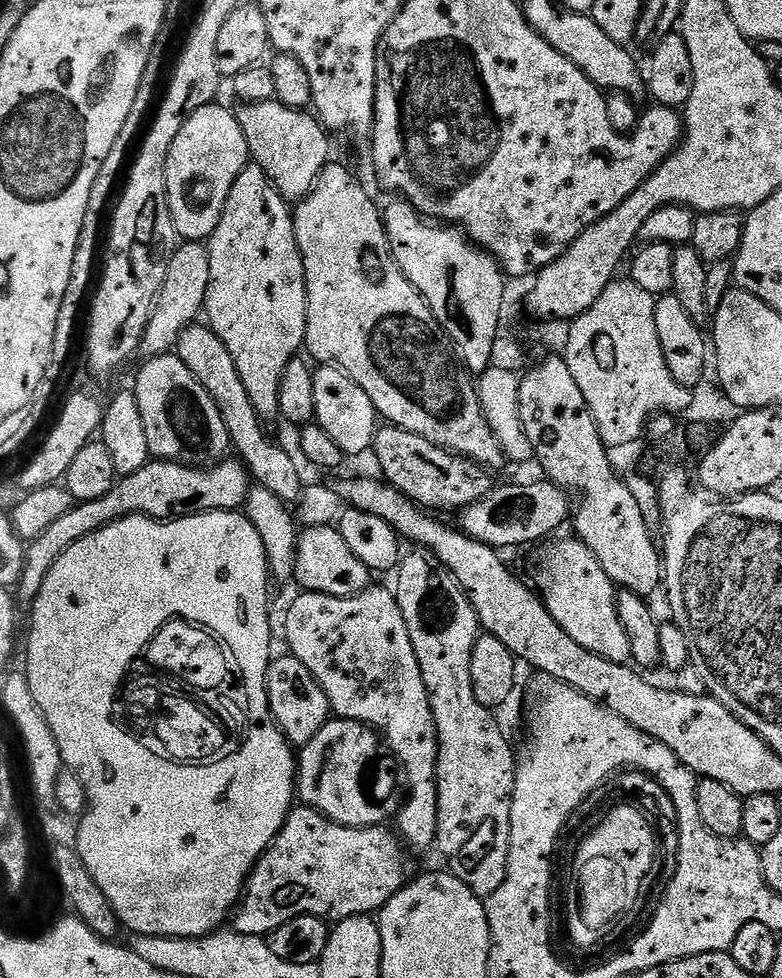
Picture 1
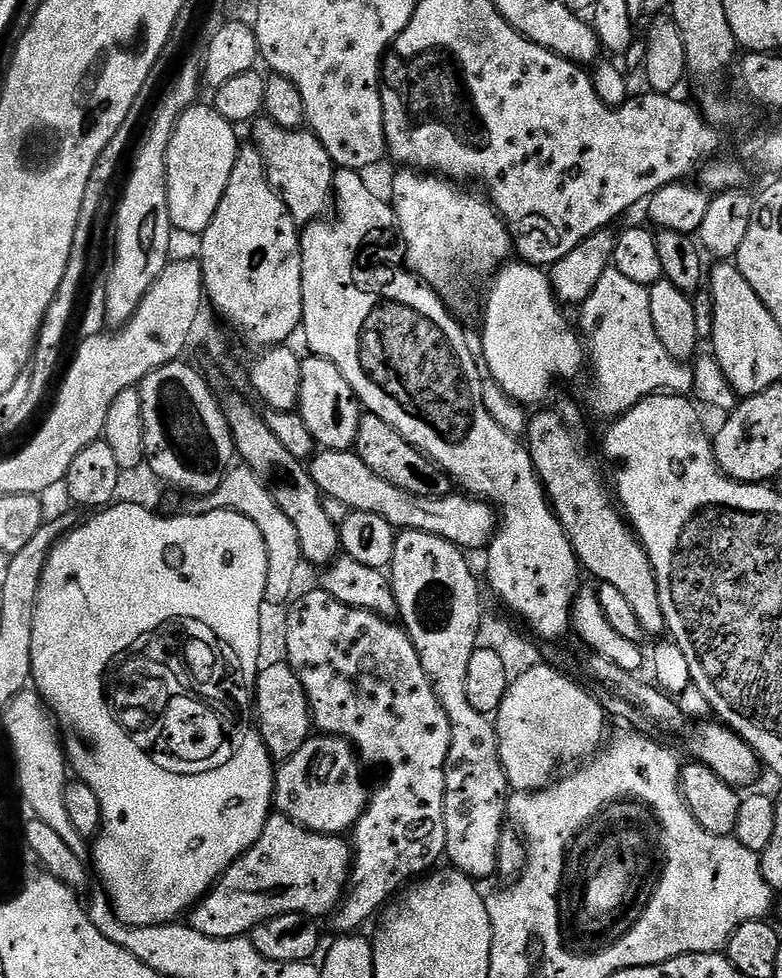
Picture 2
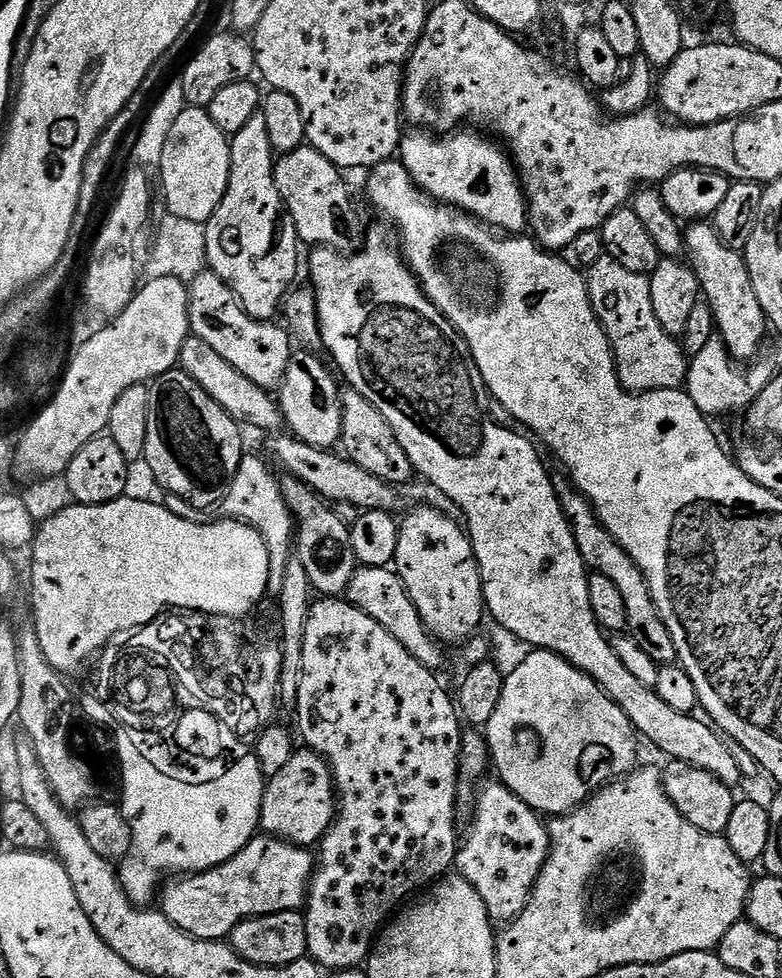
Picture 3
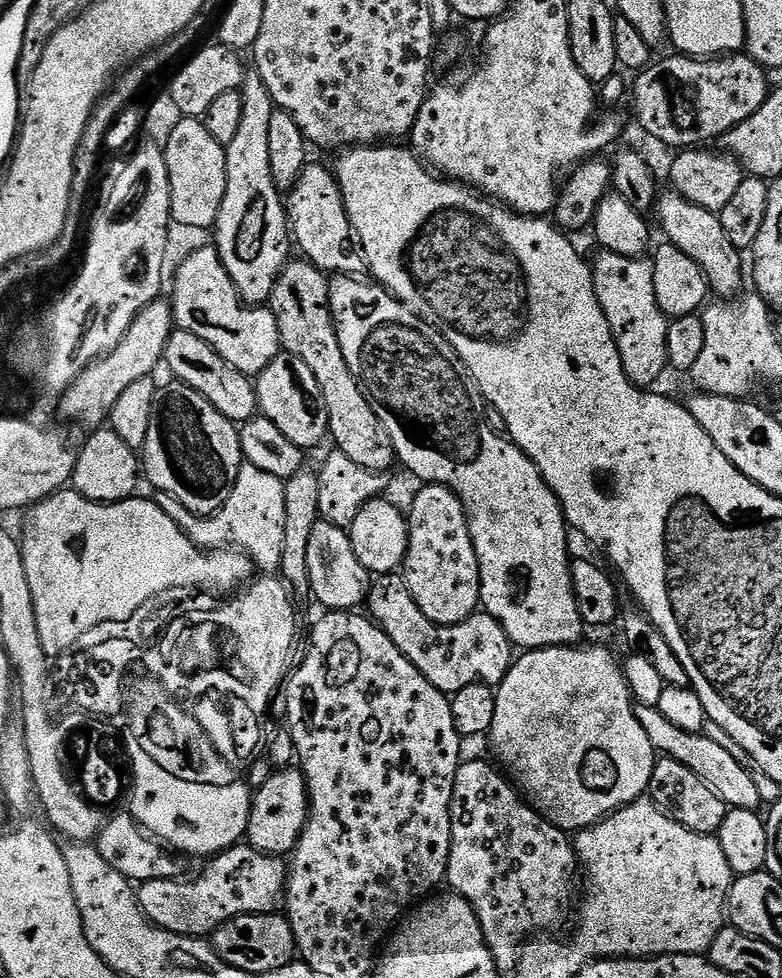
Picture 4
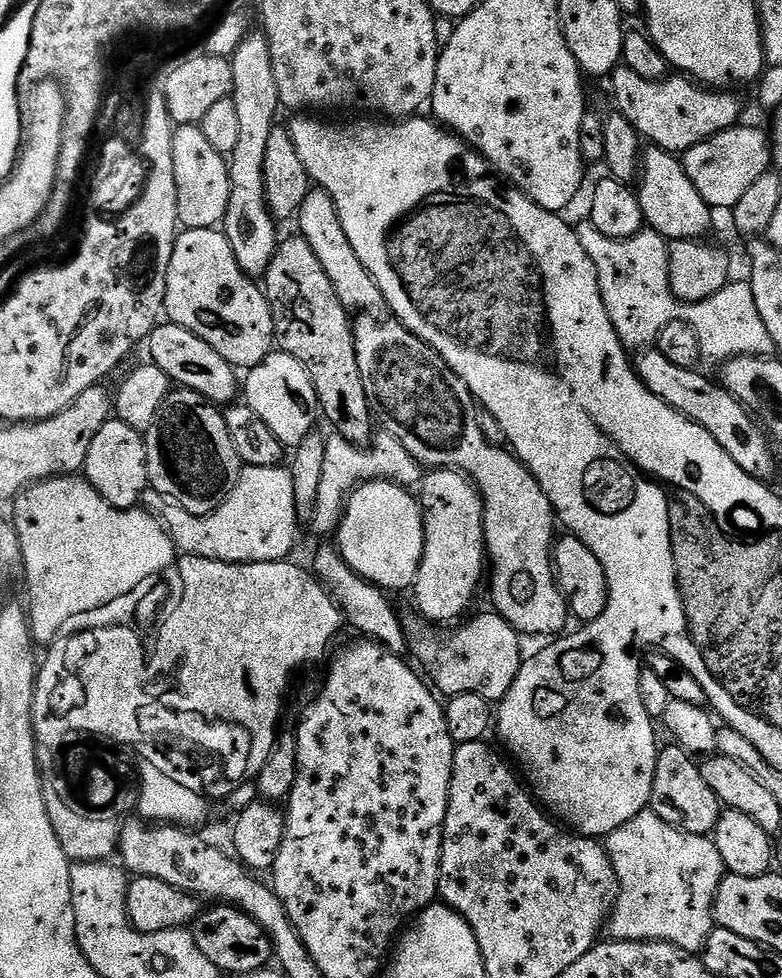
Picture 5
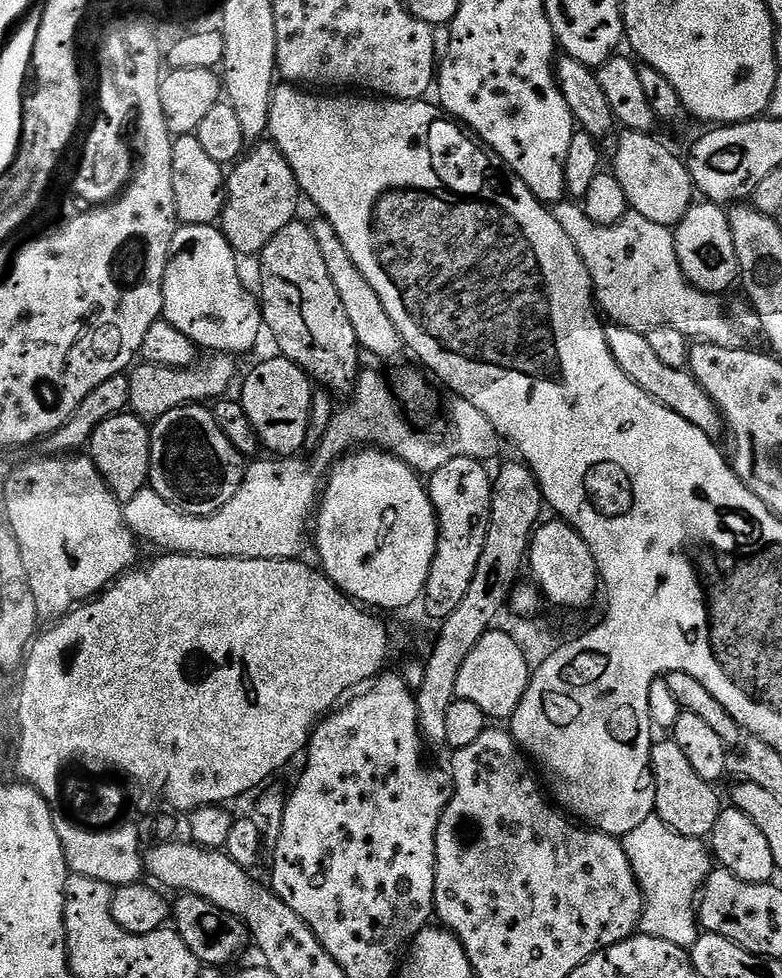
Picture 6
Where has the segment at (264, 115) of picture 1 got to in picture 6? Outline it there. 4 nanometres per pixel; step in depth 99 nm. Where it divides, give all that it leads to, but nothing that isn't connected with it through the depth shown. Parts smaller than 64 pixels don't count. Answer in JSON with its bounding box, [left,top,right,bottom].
[310,218,406,360]

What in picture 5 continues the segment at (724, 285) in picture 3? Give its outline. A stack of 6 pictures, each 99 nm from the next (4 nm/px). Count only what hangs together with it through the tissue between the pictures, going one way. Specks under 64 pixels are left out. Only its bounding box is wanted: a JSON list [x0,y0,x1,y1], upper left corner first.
[638,147,713,240]

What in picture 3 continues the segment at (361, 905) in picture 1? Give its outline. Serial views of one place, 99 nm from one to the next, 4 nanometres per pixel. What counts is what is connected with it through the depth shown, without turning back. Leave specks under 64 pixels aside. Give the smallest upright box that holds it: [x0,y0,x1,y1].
[158,834,314,942]

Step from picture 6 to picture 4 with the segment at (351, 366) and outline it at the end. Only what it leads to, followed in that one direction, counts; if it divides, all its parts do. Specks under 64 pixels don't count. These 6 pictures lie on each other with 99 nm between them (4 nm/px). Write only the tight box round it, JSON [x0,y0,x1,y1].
[270,259,394,473]

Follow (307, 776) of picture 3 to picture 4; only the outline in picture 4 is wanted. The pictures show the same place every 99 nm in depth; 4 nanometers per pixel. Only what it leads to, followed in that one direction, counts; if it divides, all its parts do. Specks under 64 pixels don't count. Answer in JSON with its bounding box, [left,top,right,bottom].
[247,767,309,857]

